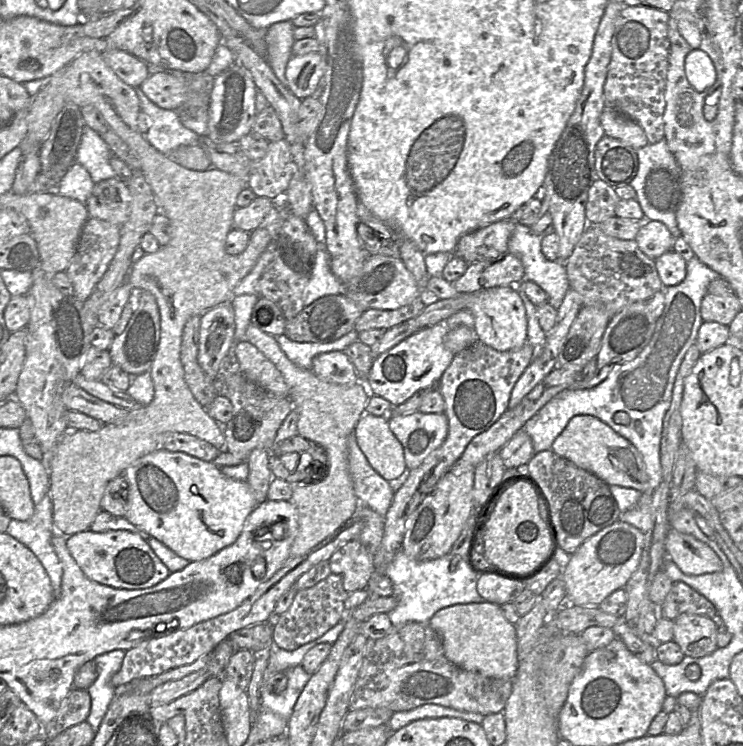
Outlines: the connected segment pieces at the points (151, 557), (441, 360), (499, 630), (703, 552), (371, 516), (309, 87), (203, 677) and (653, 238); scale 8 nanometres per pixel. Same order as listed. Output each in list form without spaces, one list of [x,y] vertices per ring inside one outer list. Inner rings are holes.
[[[88,529],[67,536],[66,545],[89,580],[111,588],[126,590],[150,588],[170,574],[147,541],[129,531],[94,532]]]
[[[445,323],[422,328],[377,356],[364,381],[369,393],[387,399],[394,407],[404,403],[416,392],[439,383],[455,355],[445,346],[447,332]]]
[[[487,602],[450,606],[436,612],[428,625],[439,636],[446,658],[456,666],[490,678],[512,681],[516,676],[516,630],[504,618],[500,606]]]
[[[672,528],[669,529],[665,537],[665,554],[666,559],[671,560],[683,574],[689,576],[715,573],[723,568],[721,560],[705,543]]]
[[[359,505],[353,519],[363,523],[363,529],[358,540],[351,541],[338,549],[328,560],[330,574],[339,579],[347,594],[365,590],[371,575],[375,572],[374,556],[383,539],[383,516],[365,505]]]
[[[319,52],[292,55],[287,63],[287,88],[299,99],[311,96],[324,76],[324,60]]]
[[[207,665],[199,671],[193,672],[182,679],[172,680],[156,687],[149,694],[151,707],[153,705],[167,704],[184,696],[211,678]]]
[[[649,221],[640,228],[635,241],[648,258],[656,260],[672,250],[675,238],[661,222]]]

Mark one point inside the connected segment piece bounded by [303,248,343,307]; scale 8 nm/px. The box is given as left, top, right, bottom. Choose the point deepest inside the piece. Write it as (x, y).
(323, 282)

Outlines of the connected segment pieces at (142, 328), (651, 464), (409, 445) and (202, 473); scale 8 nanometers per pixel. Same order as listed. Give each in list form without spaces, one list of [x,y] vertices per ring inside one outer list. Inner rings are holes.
[[[133,289],[133,296],[136,310],[124,331],[114,337],[109,348],[112,364],[132,377],[150,370],[160,342],[160,312],[155,297],[141,289]]]
[[[696,256],[687,262],[687,275],[676,286],[664,288],[664,309],[656,321],[651,339],[642,351],[631,361],[616,365],[607,378],[590,389],[565,389],[548,401],[522,429],[534,432],[532,435],[549,450],[555,439],[563,432],[568,422],[577,415],[591,415],[627,439],[640,453],[646,474],[648,489],[639,499],[637,505],[622,513],[618,521],[626,522],[642,533],[648,531],[651,519],[652,493],[662,481],[660,464],[660,442],[663,418],[668,410],[676,375],[688,352],[695,345],[698,331],[703,323],[700,306],[708,293],[709,284],[718,278],[718,273],[702,263]],[[617,412],[625,412],[630,418],[628,425],[614,421]]]
[[[422,413],[387,416],[389,427],[403,447],[407,470],[419,467],[444,442],[448,433],[445,413]]]
[[[158,449],[141,458],[126,469],[123,475],[129,484],[128,505],[125,518],[139,529],[147,532],[151,537],[156,538],[168,547],[179,557],[188,560],[188,564],[204,560],[221,549],[233,544],[240,536],[246,519],[258,505],[255,494],[247,481],[239,481],[232,479],[222,473],[220,467],[215,463],[199,459],[181,451],[168,451],[166,449]]]

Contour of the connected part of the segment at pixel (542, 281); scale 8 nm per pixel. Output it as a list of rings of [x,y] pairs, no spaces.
[[[515,222],[508,241],[508,252],[522,262],[523,280],[535,282],[548,295],[548,303],[558,309],[570,288],[565,267],[560,261],[547,260],[541,250],[543,237]]]

